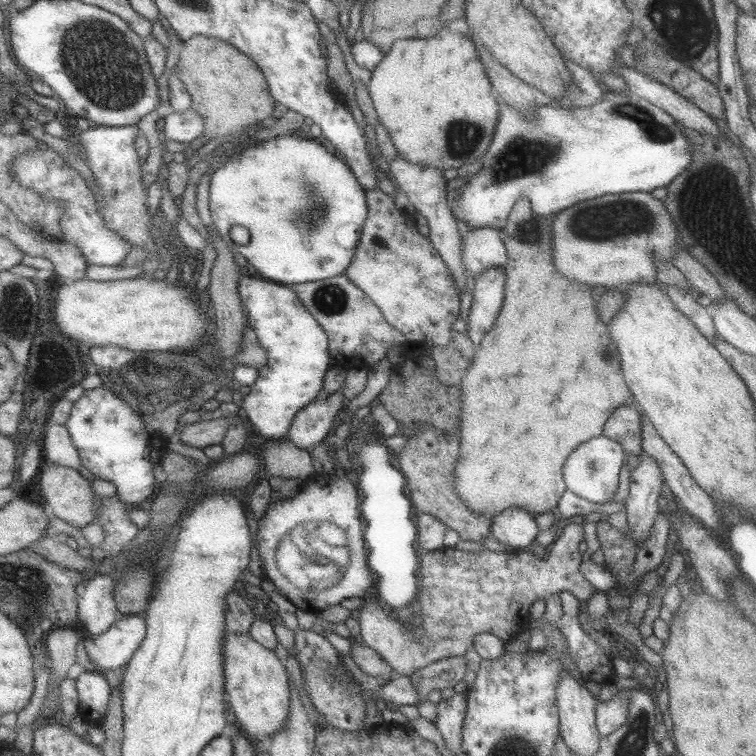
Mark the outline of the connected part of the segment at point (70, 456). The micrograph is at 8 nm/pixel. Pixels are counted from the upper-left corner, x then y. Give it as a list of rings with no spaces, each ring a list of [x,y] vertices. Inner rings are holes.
[[[48,420],[44,432],[43,447],[46,460],[76,469],[83,466],[80,451],[66,424],[55,424]]]

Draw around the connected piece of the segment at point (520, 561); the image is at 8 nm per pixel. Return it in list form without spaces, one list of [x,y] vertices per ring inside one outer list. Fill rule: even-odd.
[[[584,515],[583,520],[579,524],[568,521],[566,523],[562,523],[560,526],[560,530],[557,532],[557,536],[555,540],[551,544],[550,556],[547,558],[533,556],[533,554],[529,554],[529,552],[519,552],[519,554],[513,553],[512,550],[508,552],[491,552],[491,550],[484,549],[481,552],[462,552],[454,549],[453,547],[444,547],[442,549],[438,549],[430,552],[420,552],[418,558],[423,561],[423,567],[419,570],[419,579],[421,580],[421,596],[418,597],[416,602],[416,614],[415,619],[411,621],[411,625],[403,625],[403,623],[397,621],[397,618],[393,617],[390,610],[381,602],[378,598],[376,598],[376,594],[373,593],[369,595],[366,599],[363,600],[363,604],[361,606],[360,611],[360,639],[363,642],[367,643],[369,646],[372,646],[381,656],[389,663],[389,666],[393,668],[396,676],[405,676],[410,677],[412,672],[415,672],[418,668],[423,668],[423,666],[427,666],[427,664],[431,664],[440,658],[447,658],[450,656],[461,656],[469,645],[472,646],[472,638],[475,634],[479,634],[480,632],[488,632],[489,634],[493,634],[500,638],[503,642],[507,642],[509,640],[515,639],[517,634],[528,631],[528,623],[530,619],[529,615],[529,607],[535,602],[535,600],[546,599],[551,595],[558,594],[561,590],[569,592],[573,597],[577,598],[579,601],[586,601],[589,597],[593,596],[593,594],[597,594],[599,592],[593,586],[591,586],[585,578],[579,573],[579,564],[581,563],[582,556],[579,554],[578,544],[583,540],[583,523],[584,523]]]

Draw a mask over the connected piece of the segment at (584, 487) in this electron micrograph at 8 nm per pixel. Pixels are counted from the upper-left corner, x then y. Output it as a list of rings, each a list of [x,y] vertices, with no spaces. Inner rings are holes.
[[[602,434],[586,440],[569,453],[564,462],[562,477],[566,489],[593,504],[609,503],[617,490],[617,474],[624,464],[623,451],[620,444]]]

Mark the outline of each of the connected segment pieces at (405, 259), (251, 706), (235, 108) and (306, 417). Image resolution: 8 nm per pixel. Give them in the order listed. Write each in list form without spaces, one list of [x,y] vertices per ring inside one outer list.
[[[381,189],[367,190],[369,217],[356,258],[345,274],[376,302],[385,318],[411,343],[447,346],[453,342],[451,324],[458,317],[459,292],[451,269],[427,236],[419,234],[411,216],[393,206],[393,196]]]
[[[227,630],[227,636],[224,640],[224,669],[225,679],[227,679],[227,695],[231,697],[230,704],[238,716],[241,727],[257,745],[261,740],[267,738],[271,740],[274,734],[288,723],[288,716],[292,710],[293,692],[287,668],[281,664],[279,656],[274,651],[264,644],[258,643],[253,635]]]
[[[195,35],[186,41],[177,70],[195,102],[193,111],[203,114],[206,120],[205,136],[208,139],[225,138],[274,116],[278,104],[260,65],[224,40]]]
[[[342,391],[333,393],[322,401],[314,400],[295,415],[287,440],[303,450],[313,450],[335,430],[335,417],[342,408]]]

